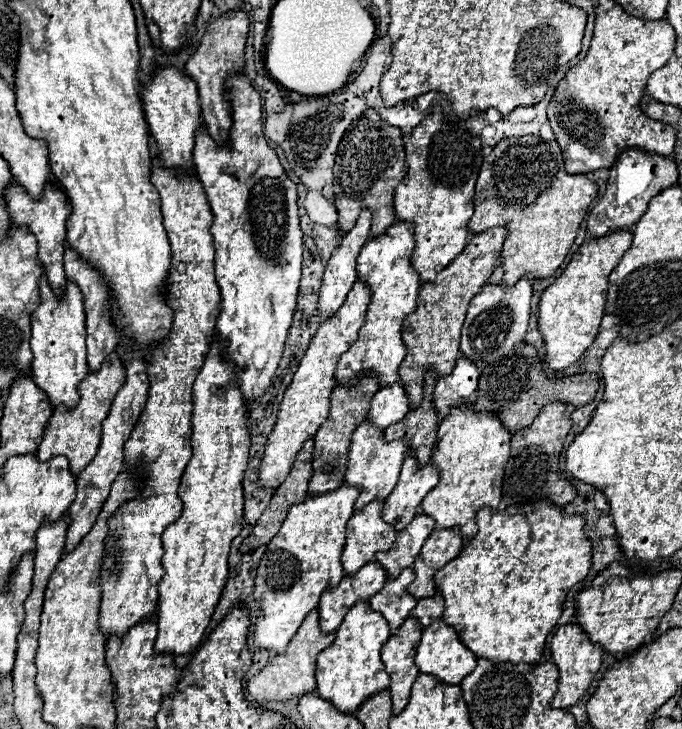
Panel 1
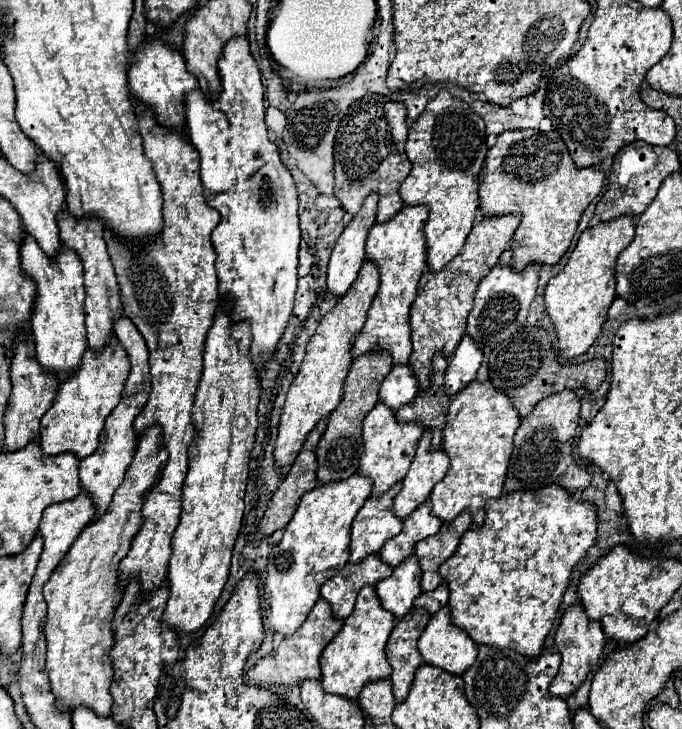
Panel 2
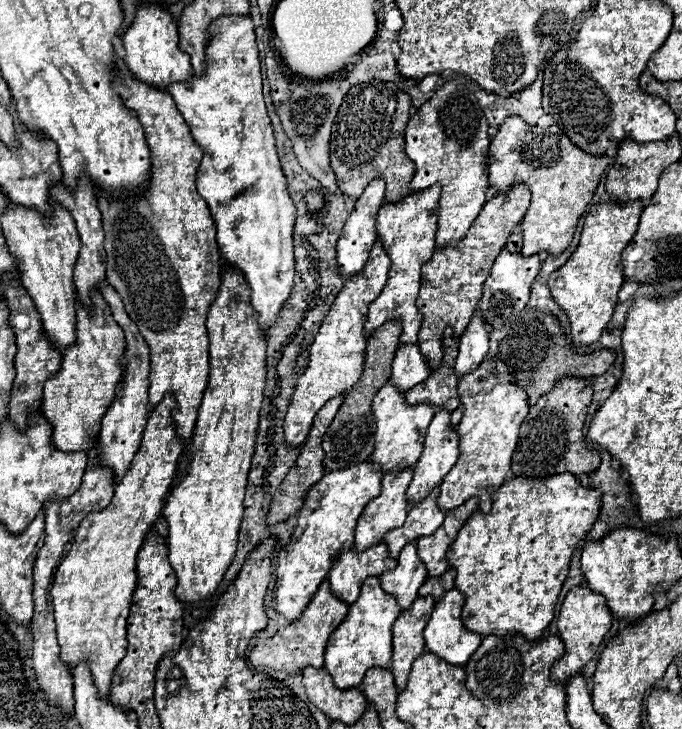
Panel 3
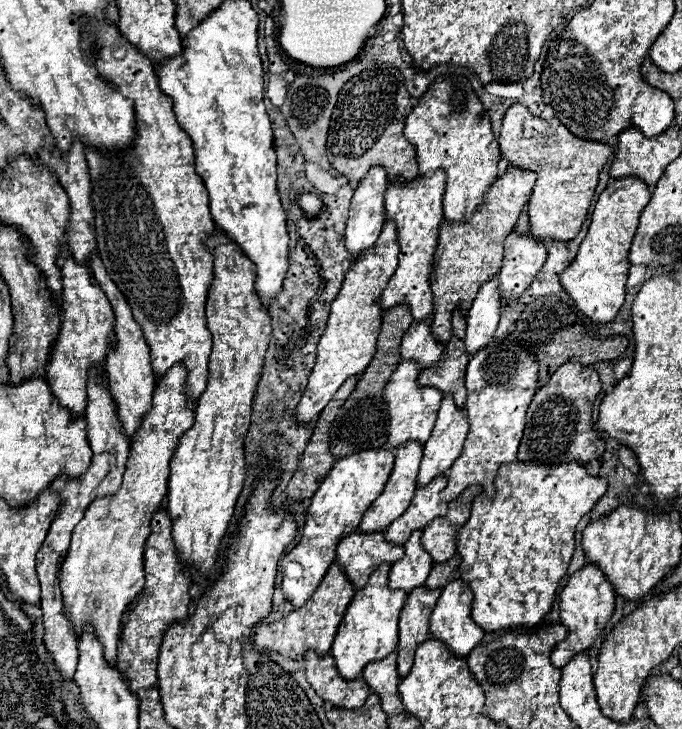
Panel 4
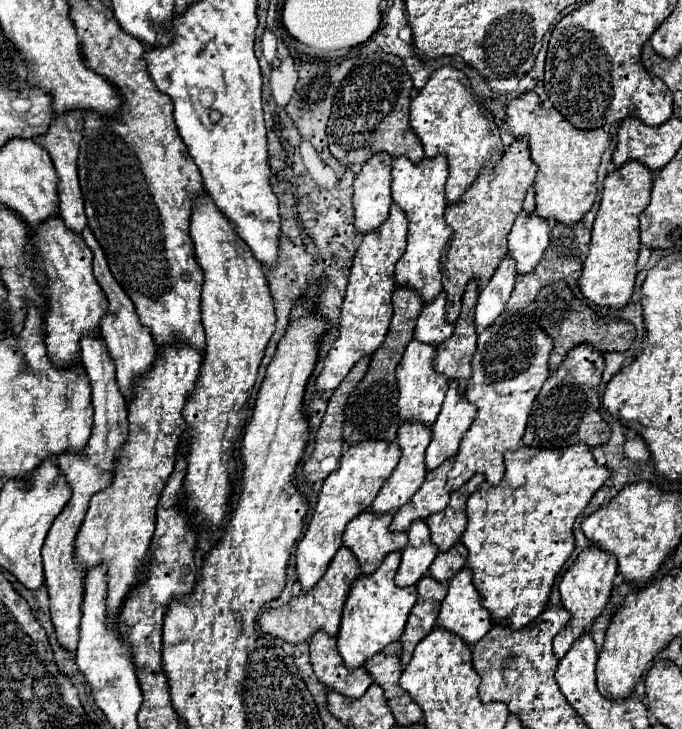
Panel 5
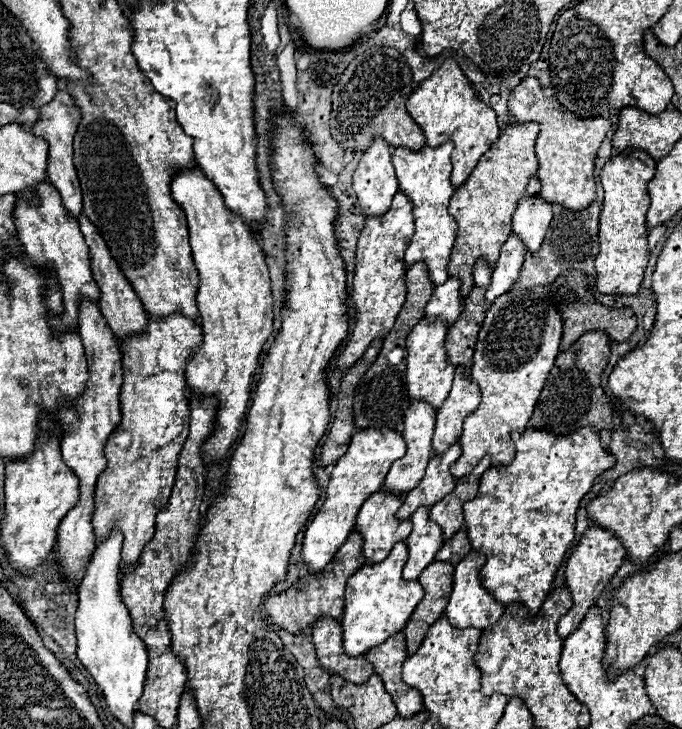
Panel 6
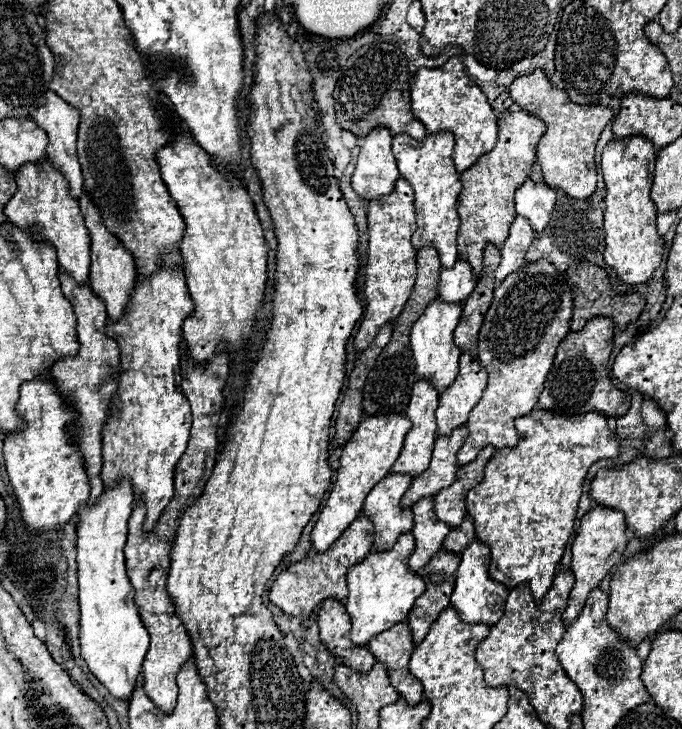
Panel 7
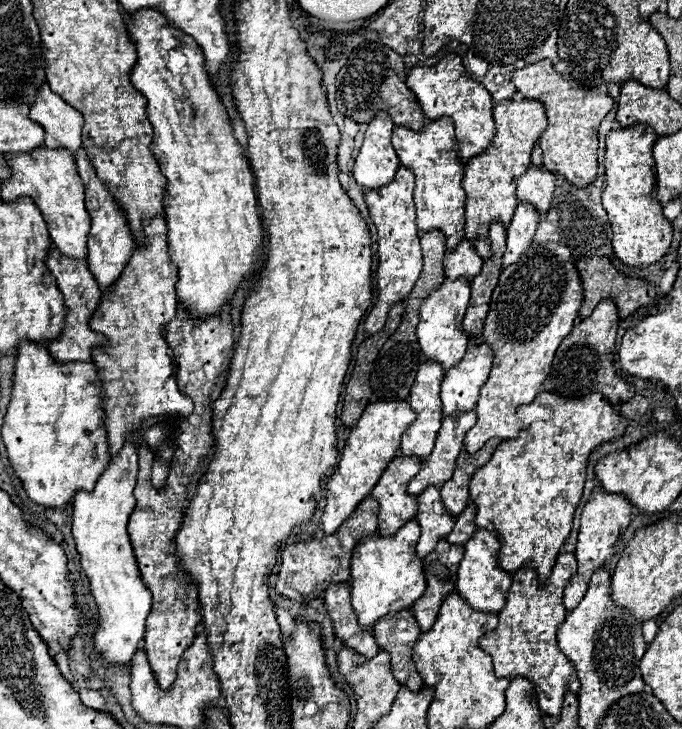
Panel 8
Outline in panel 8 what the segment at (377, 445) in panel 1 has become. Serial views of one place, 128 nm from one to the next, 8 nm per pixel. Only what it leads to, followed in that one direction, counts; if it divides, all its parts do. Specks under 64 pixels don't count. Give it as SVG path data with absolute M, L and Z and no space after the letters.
M466 278L444 280L442 286L434 290L420 308L420 322L416 328L420 348L426 354L426 358L440 362L444 370L456 366L458 360L464 358L468 346L468 334L462 330L462 318L468 308L468 298L470 298L470 280Z

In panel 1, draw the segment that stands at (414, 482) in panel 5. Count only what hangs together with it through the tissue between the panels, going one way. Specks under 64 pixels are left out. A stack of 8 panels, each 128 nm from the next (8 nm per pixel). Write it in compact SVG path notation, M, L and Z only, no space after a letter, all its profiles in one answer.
M374 500L362 510L354 512L346 526L346 546L342 554L344 572L352 576L366 562L374 560L376 552L390 550L396 528L382 520L384 500Z

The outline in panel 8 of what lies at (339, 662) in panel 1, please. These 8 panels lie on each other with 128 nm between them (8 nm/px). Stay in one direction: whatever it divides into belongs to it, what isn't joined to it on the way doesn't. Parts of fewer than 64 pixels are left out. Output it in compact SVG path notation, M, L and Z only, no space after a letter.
M416 520L406 522L396 534L380 536L372 534L362 538L352 554L352 608L356 610L358 624L362 628L374 626L378 618L396 614L410 608L426 590L426 578L422 570L422 560L416 556L420 526Z

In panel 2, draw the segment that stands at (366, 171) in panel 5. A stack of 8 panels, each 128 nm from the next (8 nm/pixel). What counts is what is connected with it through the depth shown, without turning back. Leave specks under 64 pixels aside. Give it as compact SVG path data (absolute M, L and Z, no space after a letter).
M378 194L366 196L360 212L344 228L332 250L328 264L328 290L338 298L352 286L366 260L366 238L376 222L378 198Z

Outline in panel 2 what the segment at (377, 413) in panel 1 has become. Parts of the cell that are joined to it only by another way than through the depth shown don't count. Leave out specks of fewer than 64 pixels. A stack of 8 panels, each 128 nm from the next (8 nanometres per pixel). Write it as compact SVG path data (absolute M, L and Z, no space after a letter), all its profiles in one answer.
M396 364L380 386L380 400L392 410L398 410L418 392L418 380L410 364Z

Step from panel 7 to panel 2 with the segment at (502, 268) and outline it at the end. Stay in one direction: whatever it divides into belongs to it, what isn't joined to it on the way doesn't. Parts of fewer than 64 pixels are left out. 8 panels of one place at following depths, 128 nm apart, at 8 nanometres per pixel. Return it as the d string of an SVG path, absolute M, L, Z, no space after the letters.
M466 334L448 362L446 382L444 382L446 392L454 396L458 394L458 390L468 386L476 378L480 364L482 364L482 350L478 348L476 340Z

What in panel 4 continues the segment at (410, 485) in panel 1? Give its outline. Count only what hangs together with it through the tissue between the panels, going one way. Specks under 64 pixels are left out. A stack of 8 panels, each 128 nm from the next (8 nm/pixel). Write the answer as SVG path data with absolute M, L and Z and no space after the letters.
M452 394L442 398L438 420L430 440L424 444L424 456L418 472L418 486L426 486L436 474L446 472L460 456L470 420L462 408L454 404Z

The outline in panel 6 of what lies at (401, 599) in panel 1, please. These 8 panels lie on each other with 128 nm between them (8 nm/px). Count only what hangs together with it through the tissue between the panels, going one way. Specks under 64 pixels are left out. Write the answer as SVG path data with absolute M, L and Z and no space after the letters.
M420 506L412 518L412 534L406 538L408 544L408 562L402 570L404 580L418 580L418 576L422 574L422 570L434 562L436 552L442 548L444 544L444 536L442 536L442 528L434 522L430 522L428 518L428 508Z

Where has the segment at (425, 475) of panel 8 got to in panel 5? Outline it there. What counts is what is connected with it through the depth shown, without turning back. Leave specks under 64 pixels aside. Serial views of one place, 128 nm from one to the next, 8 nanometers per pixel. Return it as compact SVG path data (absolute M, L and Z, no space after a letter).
M448 458L444 464L440 464L438 468L426 474L422 488L410 498L410 502L406 502L394 514L392 524L390 524L394 532L406 532L414 520L418 518L424 520L428 518L428 514L434 514L448 506L450 492L446 492L444 486L446 486L446 476L452 470L452 466L454 466L454 458Z

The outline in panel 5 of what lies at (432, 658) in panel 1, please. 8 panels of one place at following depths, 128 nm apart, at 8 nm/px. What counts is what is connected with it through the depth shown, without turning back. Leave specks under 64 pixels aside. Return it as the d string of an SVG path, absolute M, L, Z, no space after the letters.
M462 568L450 580L450 588L442 602L436 624L460 634L468 644L482 640L494 626L492 616L480 604L480 594L472 584L472 572L468 568Z

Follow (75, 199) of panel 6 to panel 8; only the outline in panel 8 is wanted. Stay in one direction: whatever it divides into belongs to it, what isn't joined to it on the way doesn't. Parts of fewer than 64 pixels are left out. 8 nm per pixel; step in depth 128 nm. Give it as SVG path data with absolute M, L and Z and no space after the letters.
M48 84L38 88L38 96L30 106L30 118L44 128L48 136L44 140L46 148L68 148L72 152L80 148L84 118L76 108L54 94Z

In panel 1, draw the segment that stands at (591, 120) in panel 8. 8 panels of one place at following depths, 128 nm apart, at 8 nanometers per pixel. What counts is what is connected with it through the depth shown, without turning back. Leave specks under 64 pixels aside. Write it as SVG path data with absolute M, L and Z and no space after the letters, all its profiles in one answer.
M518 136L518 138L504 138L500 140L492 154L484 158L484 164L478 174L476 182L476 198L474 198L474 216L468 224L472 234L484 232L494 226L510 228L510 234L502 248L502 266L504 266L504 284L514 286L518 278L532 276L532 278L548 278L552 276L560 264L564 262L566 254L570 252L580 222L588 212L588 204L598 196L598 184L584 176L584 174L568 174L564 170L562 150L556 140L542 140L538 136Z

